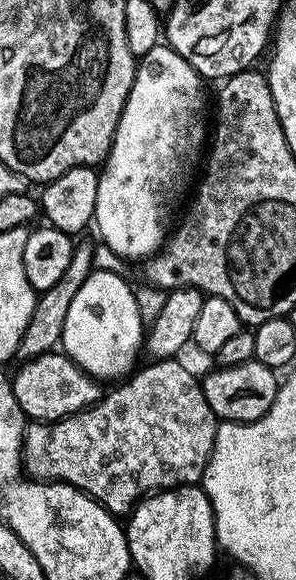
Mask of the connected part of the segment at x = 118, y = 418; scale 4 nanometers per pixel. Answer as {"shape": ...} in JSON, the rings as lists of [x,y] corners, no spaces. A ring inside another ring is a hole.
{"shape":[[[162,359],[149,362],[149,367],[141,366],[93,407],[64,419],[29,422],[24,432],[23,470],[37,481],[59,481],[85,491],[117,517],[131,515],[141,499],[157,491],[199,484],[212,456],[218,420],[206,401],[201,380],[176,362],[180,361]]]}

